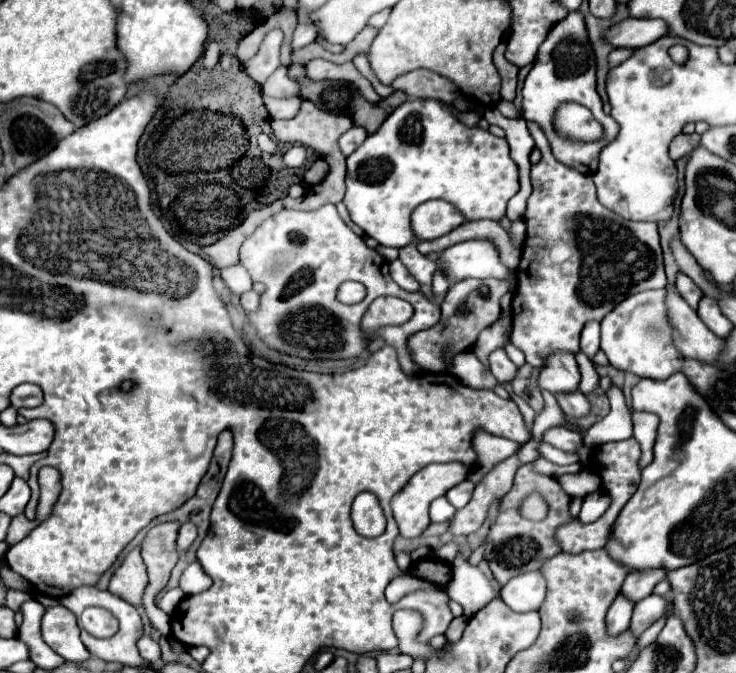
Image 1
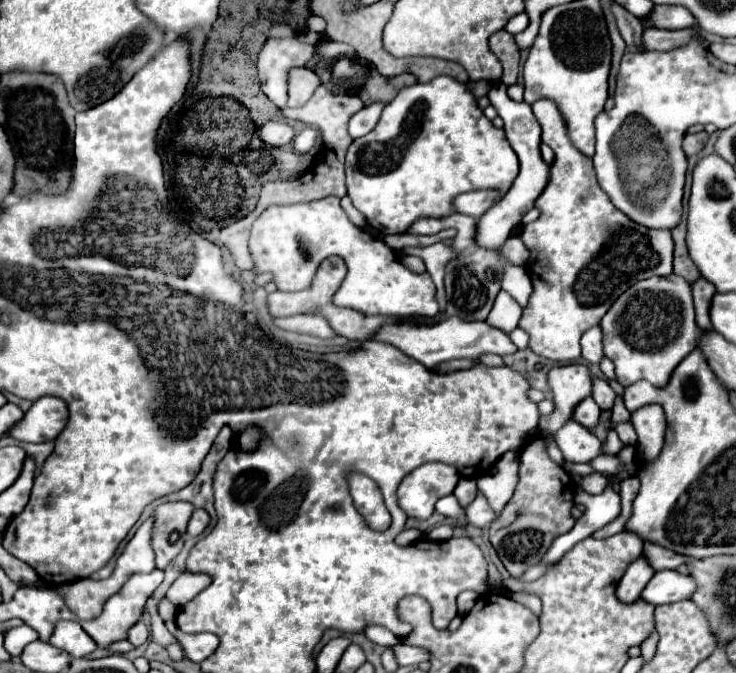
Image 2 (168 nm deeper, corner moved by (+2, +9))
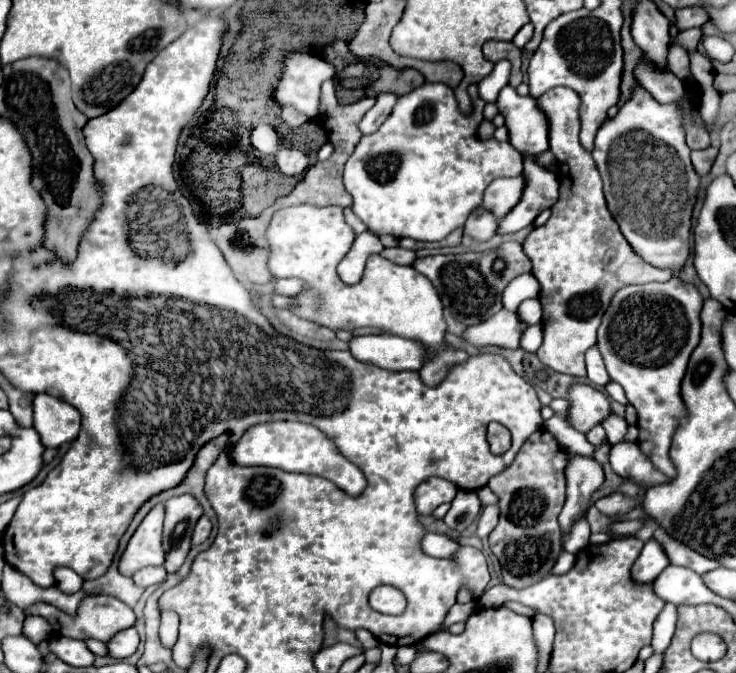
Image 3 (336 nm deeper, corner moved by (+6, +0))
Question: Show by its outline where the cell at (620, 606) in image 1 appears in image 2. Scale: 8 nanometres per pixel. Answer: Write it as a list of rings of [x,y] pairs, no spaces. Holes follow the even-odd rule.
[[[639,557],[637,561],[633,561],[627,567],[625,575],[621,577],[621,583],[615,589],[617,591],[617,599],[623,601],[623,603],[627,603],[627,605],[635,603],[639,599],[639,593],[643,591],[643,587],[653,577],[653,573],[655,571],[649,567],[649,563],[643,557]]]

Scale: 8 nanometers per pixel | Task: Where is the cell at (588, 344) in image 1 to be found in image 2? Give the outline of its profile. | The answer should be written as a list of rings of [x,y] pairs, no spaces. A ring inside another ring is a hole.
[[[595,325],[589,331],[583,333],[581,337],[581,347],[583,347],[583,357],[591,363],[599,363],[603,357],[603,345],[601,345],[601,327]]]

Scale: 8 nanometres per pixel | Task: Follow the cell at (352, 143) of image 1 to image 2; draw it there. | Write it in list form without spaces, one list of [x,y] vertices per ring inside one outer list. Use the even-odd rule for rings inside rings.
[[[373,103],[369,107],[363,107],[355,117],[349,119],[349,135],[353,139],[367,135],[377,125],[381,111],[383,111],[381,103]]]

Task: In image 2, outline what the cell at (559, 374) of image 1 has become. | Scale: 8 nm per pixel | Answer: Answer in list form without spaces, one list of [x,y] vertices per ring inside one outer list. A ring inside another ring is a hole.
[[[581,363],[553,367],[547,375],[555,411],[539,421],[539,431],[555,433],[565,421],[571,419],[575,405],[591,395],[591,373]]]

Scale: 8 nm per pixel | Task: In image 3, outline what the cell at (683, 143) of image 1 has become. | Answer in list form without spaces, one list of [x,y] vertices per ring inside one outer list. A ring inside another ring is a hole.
[[[705,148],[705,150],[693,150],[691,152],[691,162],[693,162],[693,166],[695,166],[695,170],[697,170],[697,174],[699,176],[707,176],[709,174],[709,170],[711,170],[711,164],[713,164],[713,160],[715,160],[715,156],[717,156],[717,148]]]

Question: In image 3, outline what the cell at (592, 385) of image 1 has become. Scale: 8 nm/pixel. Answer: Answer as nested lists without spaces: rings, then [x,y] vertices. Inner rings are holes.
[[[611,414],[605,422],[603,422],[603,428],[607,430],[607,440],[611,446],[619,444],[625,440],[625,434],[627,434],[627,422],[615,414]]]

